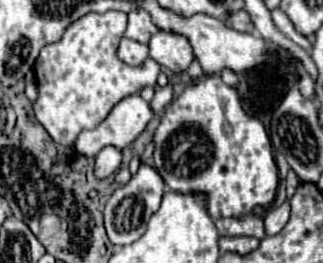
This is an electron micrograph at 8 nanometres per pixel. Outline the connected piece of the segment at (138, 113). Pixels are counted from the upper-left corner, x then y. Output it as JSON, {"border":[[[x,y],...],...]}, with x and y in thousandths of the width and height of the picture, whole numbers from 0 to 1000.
{"border":[[[433,361],[384,369],[310,475],[248,498],[229,536],[229,574],[260,597],[291,597],[322,551],[372,551],[384,567],[452,490],[471,437],[464,399]]]}

